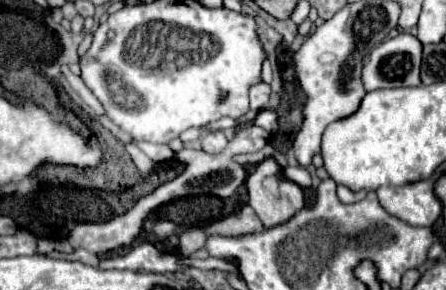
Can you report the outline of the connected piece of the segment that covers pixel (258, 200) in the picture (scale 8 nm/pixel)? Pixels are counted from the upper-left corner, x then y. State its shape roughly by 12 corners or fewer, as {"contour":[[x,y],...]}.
{"contour":[[268,157],[248,175],[248,203],[274,227],[304,207],[300,185]]}

